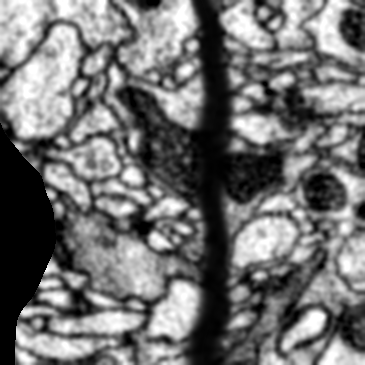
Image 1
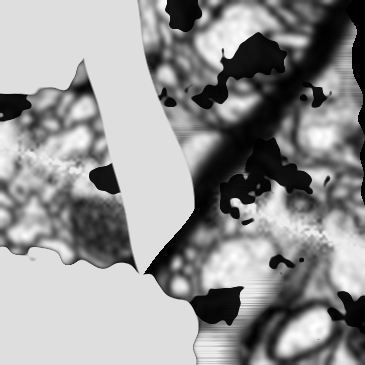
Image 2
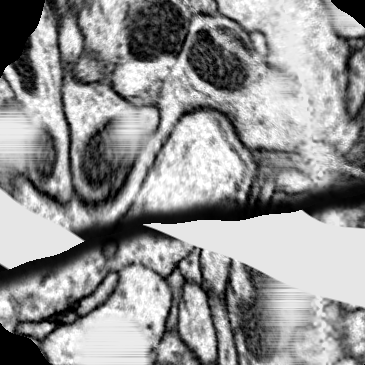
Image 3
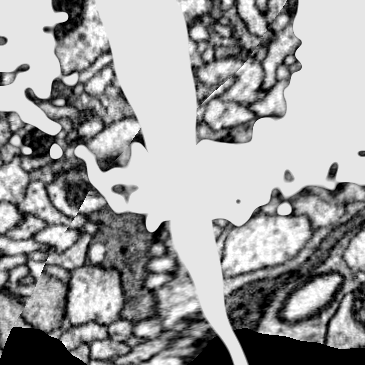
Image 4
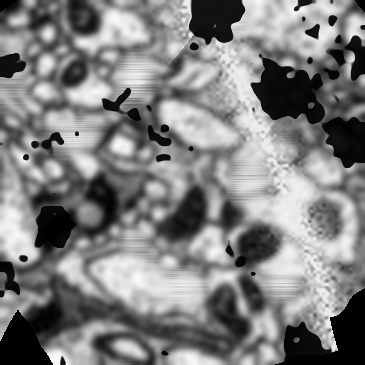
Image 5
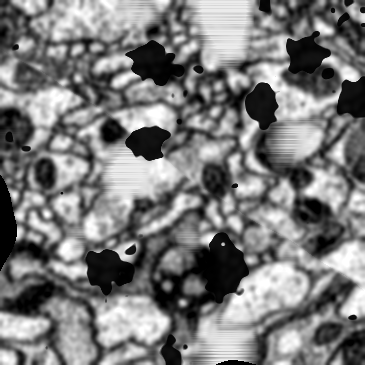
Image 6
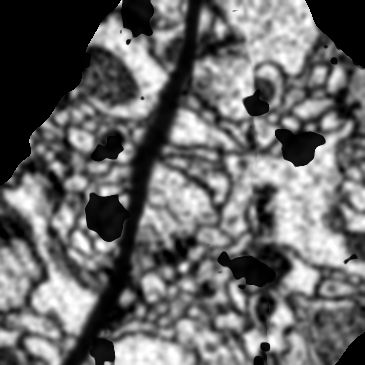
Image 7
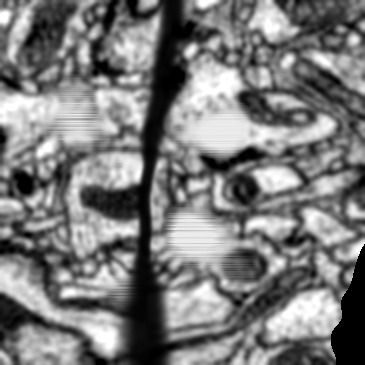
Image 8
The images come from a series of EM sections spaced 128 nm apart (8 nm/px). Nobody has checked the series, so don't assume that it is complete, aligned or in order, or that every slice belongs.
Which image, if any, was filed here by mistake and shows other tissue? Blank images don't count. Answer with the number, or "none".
3

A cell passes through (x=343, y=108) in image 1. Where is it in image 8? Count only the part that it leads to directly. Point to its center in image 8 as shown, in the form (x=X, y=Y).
(x=211, y=108)

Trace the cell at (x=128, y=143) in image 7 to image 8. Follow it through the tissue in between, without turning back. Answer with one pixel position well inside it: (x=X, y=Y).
(x=28, y=188)

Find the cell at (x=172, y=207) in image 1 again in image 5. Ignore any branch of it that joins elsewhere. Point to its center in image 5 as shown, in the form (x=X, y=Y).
(x=45, y=93)

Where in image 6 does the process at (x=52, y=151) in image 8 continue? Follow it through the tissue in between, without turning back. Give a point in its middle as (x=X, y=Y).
(x=85, y=115)

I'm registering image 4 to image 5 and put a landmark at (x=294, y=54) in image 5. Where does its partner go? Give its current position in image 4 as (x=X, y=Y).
(x=197, y=16)

